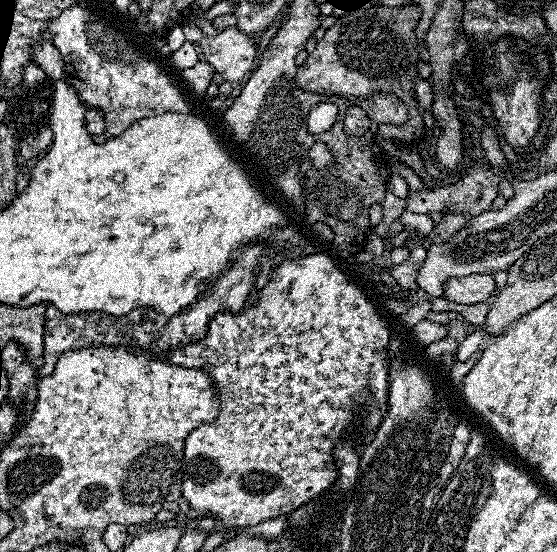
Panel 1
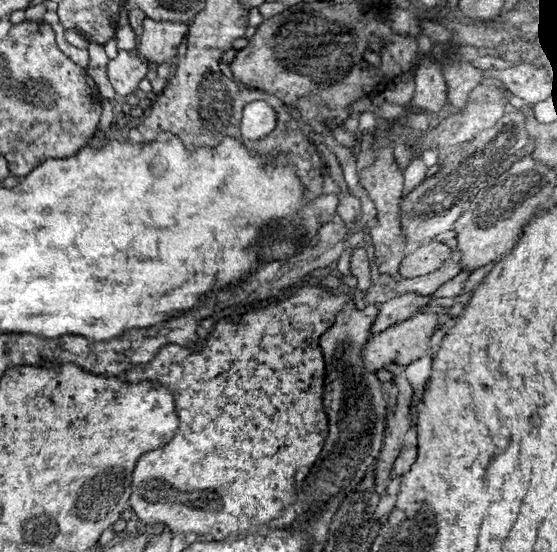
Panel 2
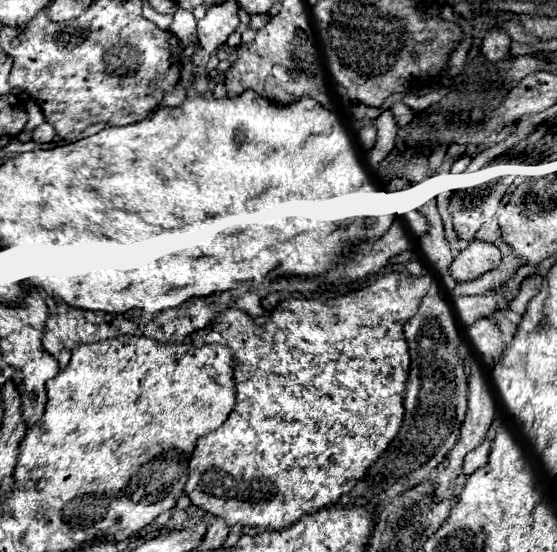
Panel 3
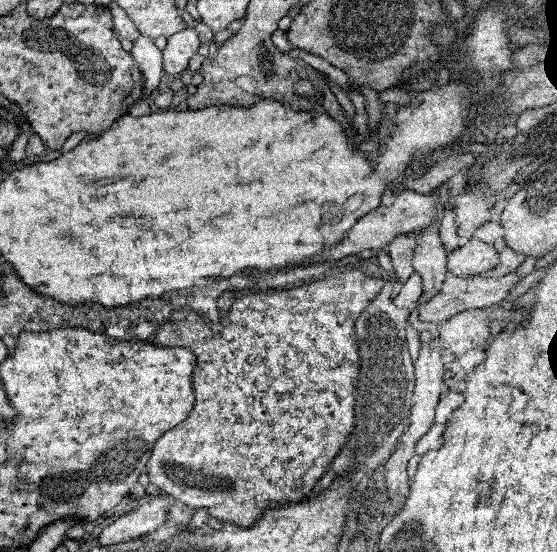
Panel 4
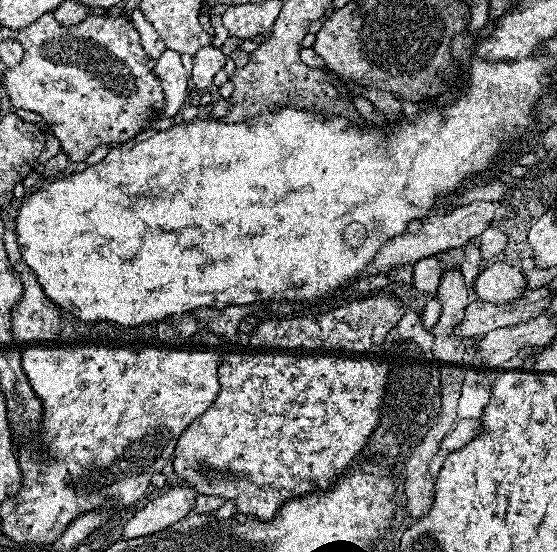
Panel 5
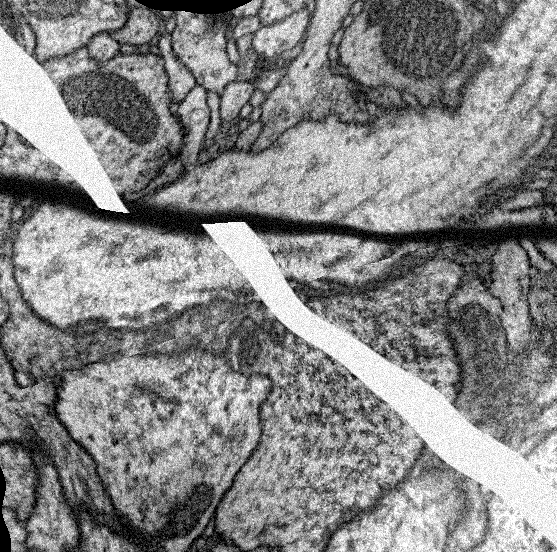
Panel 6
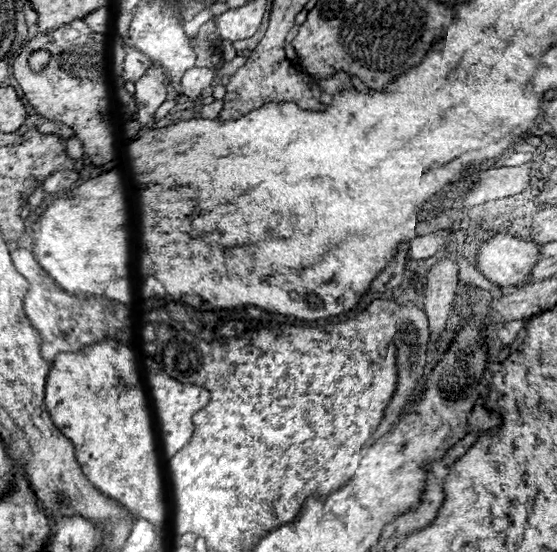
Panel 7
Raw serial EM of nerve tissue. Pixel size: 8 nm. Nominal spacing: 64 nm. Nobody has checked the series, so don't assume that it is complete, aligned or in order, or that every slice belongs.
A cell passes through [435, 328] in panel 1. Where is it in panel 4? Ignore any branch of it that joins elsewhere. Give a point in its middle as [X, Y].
[458, 294]

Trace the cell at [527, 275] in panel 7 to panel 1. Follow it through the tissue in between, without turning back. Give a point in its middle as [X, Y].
[475, 289]

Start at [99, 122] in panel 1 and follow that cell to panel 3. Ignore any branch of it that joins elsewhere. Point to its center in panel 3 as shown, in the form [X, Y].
[44, 135]

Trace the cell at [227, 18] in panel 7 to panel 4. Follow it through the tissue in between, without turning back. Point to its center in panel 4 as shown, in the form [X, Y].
[219, 10]

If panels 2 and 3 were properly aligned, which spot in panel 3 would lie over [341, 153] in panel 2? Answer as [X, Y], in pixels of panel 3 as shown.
[374, 143]

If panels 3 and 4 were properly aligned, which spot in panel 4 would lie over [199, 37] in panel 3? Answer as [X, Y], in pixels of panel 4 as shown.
[161, 62]

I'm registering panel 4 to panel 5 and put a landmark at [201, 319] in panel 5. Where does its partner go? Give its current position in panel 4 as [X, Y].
[178, 297]

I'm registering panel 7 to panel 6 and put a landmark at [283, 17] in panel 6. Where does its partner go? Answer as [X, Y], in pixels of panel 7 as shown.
[242, 9]

